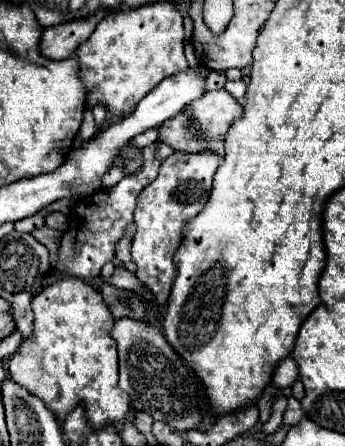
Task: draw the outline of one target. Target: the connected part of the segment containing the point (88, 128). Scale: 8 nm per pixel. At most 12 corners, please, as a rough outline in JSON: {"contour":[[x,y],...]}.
{"contour":[[92,111],[84,113],[84,121],[80,125],[74,149],[82,147],[82,143],[92,139],[94,117]]}

